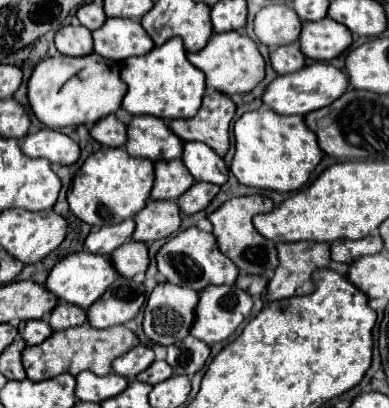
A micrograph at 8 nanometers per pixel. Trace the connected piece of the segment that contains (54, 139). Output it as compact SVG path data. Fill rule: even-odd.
M40 129L20 141L28 157L44 157L56 165L72 165L80 157L80 147L68 135L54 129Z

